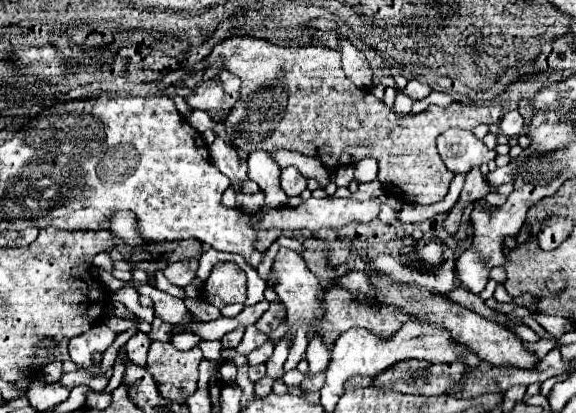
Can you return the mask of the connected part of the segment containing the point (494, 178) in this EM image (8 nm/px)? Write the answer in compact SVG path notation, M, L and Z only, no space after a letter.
M506 165L506 167L498 167L494 173L488 173L488 181L496 187L500 187L502 183L512 183L512 171L516 169L516 165Z

